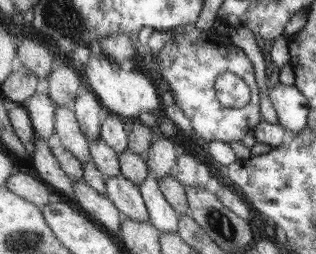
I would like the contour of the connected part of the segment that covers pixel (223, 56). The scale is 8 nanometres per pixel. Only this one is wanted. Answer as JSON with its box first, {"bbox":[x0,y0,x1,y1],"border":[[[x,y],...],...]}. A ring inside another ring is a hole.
{"bbox":[153,24,261,144],"border":[[[188,24],[174,27],[170,31],[173,32],[173,38],[162,50],[153,53],[153,64],[156,64],[158,74],[167,82],[175,106],[190,119],[196,134],[208,143],[221,141],[229,144],[244,140],[247,132],[253,132],[256,124],[261,121],[260,88],[256,85],[255,70],[248,55],[232,44],[228,36],[216,34],[214,28],[204,30],[196,28],[195,24]],[[226,72],[238,76],[250,87],[251,100],[246,107],[228,108],[219,100],[216,84],[218,77]]]}

